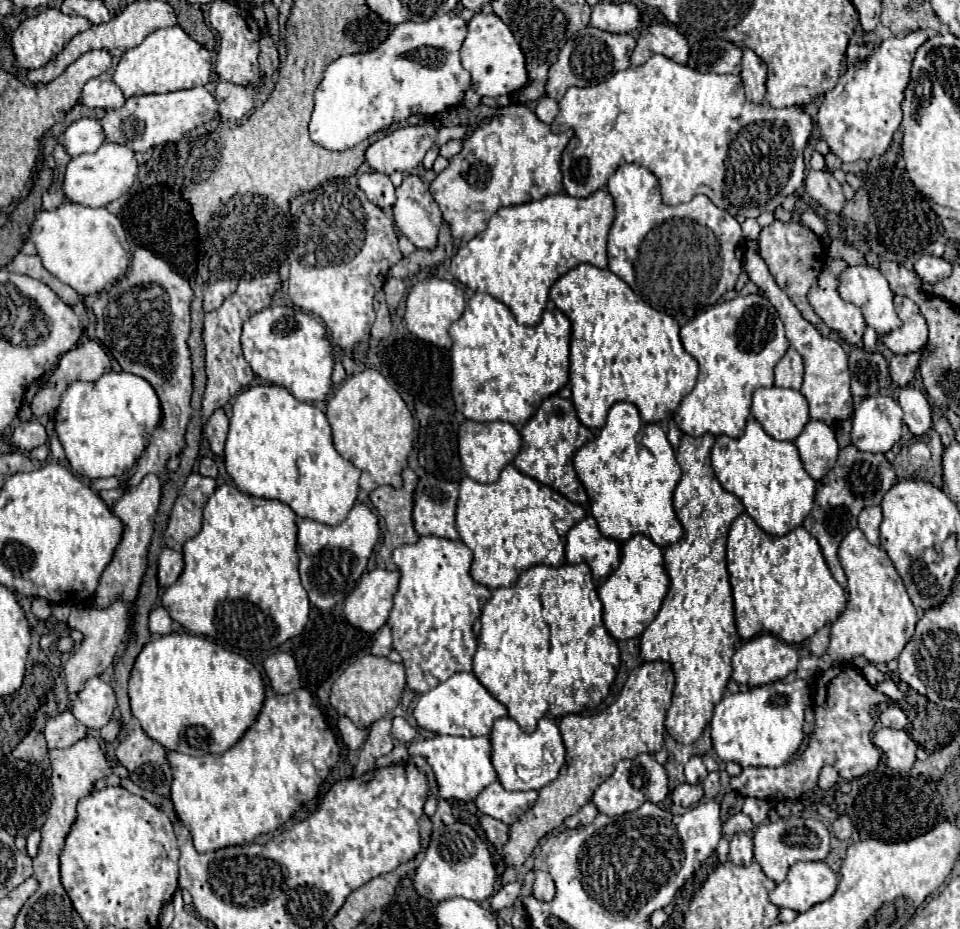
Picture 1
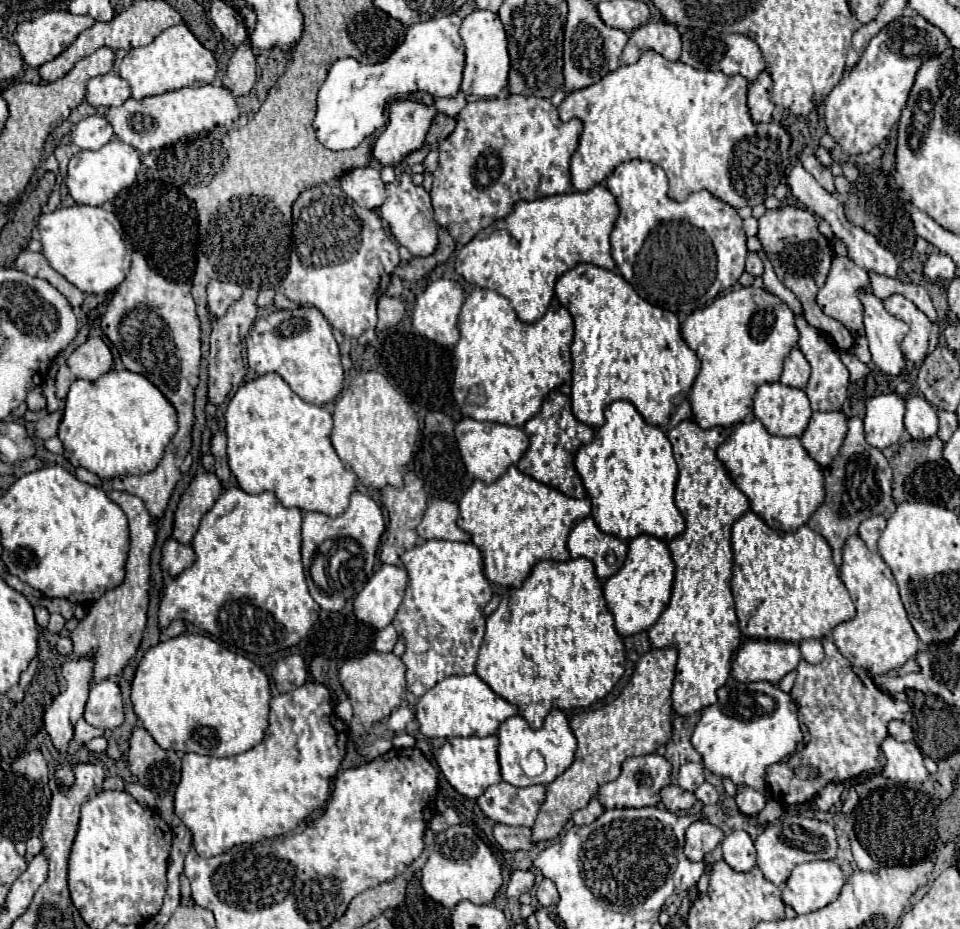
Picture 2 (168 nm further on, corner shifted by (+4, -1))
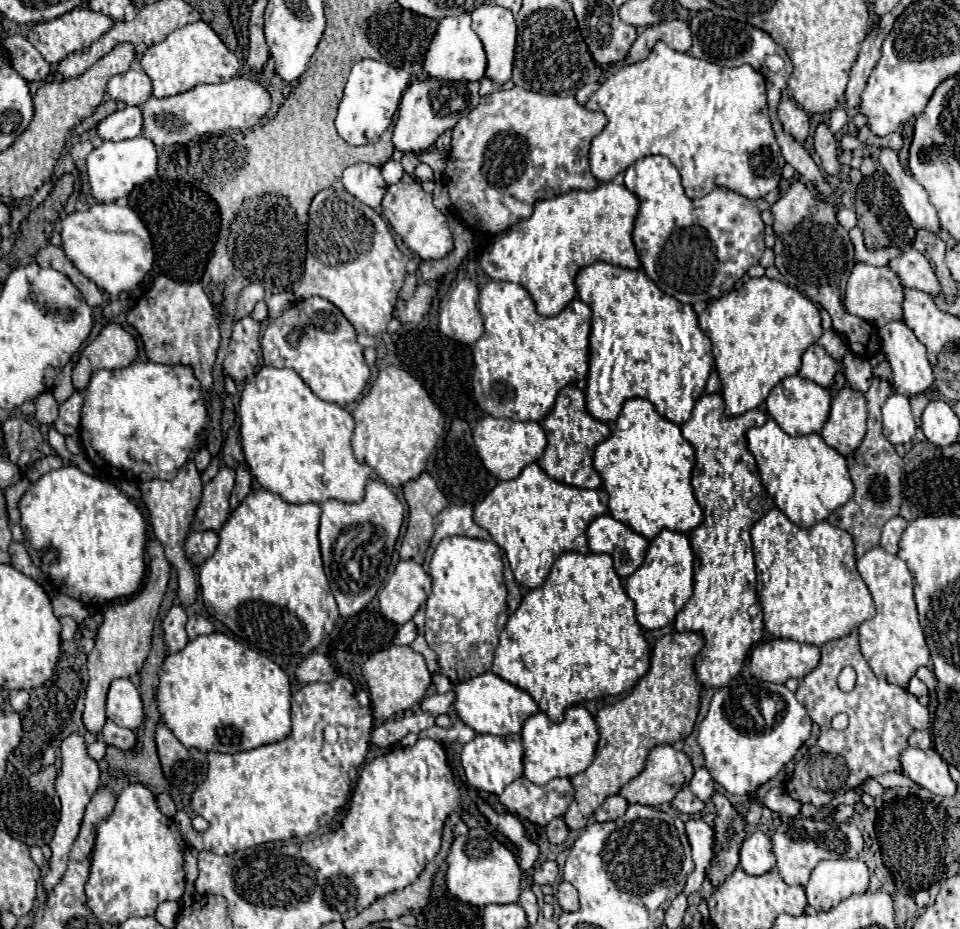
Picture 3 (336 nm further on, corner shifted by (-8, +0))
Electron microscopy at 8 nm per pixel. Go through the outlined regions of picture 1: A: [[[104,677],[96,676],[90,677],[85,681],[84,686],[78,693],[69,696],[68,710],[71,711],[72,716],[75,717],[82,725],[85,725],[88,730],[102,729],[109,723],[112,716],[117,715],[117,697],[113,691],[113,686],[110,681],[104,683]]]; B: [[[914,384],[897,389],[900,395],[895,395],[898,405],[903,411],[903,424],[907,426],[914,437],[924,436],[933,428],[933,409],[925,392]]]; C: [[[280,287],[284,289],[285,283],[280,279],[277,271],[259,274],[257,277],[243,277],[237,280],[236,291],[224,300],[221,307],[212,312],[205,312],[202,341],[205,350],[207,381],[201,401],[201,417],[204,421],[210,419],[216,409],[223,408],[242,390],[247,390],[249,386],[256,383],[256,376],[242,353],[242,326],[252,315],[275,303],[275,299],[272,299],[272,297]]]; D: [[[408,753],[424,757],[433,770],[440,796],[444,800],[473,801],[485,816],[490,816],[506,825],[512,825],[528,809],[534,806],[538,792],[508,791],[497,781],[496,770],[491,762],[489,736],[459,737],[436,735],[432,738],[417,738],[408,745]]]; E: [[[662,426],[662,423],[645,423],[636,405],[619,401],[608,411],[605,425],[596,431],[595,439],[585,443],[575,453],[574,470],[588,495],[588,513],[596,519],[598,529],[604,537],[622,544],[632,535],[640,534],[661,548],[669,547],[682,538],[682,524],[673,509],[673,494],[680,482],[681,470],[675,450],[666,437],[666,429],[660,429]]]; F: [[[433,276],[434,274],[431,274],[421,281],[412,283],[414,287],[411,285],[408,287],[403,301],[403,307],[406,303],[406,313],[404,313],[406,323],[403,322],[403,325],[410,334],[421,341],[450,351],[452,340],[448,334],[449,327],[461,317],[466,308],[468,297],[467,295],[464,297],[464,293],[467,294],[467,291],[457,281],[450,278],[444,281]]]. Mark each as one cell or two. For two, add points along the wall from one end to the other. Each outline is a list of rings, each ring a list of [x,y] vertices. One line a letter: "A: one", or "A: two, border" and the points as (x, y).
A: one
B: one
C: one
D: two, border (496, 780), (490, 782), (473, 801)
E: one
F: one

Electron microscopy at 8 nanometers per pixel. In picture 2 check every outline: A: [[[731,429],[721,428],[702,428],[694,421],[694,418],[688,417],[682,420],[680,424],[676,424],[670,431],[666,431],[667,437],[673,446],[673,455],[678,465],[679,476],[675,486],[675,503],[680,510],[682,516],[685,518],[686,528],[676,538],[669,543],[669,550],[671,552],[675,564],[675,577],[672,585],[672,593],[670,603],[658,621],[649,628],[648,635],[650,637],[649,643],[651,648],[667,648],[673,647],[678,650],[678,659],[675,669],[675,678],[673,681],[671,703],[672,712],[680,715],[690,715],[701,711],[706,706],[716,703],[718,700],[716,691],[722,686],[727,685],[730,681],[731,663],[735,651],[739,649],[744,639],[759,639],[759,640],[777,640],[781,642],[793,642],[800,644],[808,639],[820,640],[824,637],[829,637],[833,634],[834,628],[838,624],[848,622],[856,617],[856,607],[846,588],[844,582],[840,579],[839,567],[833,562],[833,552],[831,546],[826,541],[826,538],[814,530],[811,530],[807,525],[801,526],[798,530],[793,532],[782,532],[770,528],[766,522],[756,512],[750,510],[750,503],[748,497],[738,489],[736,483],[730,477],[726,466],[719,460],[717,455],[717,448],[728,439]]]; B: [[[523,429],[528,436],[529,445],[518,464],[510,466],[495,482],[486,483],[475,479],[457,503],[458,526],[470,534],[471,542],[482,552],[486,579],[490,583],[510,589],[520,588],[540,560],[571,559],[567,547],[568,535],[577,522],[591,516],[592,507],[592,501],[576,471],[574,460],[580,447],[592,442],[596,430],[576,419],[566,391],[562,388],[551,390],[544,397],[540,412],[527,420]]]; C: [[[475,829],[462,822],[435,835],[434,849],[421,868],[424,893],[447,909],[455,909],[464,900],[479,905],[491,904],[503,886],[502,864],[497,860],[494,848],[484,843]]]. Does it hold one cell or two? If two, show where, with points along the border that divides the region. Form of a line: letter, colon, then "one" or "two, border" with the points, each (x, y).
A: two, border (749, 510), (731, 526), (730, 530), (730, 590), (739, 632), (744, 638)
B: two, border (514, 465), (538, 481), (551, 485), (572, 497), (587, 495)
C: one

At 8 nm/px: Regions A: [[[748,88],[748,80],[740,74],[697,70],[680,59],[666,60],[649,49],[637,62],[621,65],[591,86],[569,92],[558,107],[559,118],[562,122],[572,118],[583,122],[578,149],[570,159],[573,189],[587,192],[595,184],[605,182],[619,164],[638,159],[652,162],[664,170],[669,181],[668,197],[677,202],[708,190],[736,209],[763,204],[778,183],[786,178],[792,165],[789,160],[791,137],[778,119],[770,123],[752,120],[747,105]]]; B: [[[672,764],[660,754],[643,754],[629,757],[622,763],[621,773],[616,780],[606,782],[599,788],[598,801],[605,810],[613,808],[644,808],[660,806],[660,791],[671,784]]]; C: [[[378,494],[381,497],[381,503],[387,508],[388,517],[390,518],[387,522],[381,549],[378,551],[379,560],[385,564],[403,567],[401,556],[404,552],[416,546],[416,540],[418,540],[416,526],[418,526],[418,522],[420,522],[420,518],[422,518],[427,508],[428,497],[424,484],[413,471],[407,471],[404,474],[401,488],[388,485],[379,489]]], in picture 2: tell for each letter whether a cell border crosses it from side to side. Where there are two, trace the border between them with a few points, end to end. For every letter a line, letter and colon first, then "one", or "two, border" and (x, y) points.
A: one
B: one
C: one

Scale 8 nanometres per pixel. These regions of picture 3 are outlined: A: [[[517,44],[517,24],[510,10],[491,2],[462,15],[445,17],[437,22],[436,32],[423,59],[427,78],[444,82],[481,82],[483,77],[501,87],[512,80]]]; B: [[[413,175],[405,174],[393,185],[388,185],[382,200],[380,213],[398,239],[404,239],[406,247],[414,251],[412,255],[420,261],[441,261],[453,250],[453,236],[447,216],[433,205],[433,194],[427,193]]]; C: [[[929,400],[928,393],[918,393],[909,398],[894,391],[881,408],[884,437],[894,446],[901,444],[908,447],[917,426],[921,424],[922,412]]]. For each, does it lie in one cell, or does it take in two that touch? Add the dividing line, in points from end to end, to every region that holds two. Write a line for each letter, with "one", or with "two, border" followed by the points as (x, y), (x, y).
A: two, border (471, 12), (470, 25), (481, 42), (486, 59), (485, 76)
B: one
C: two, border (909, 398), (911, 413), (917, 425)

